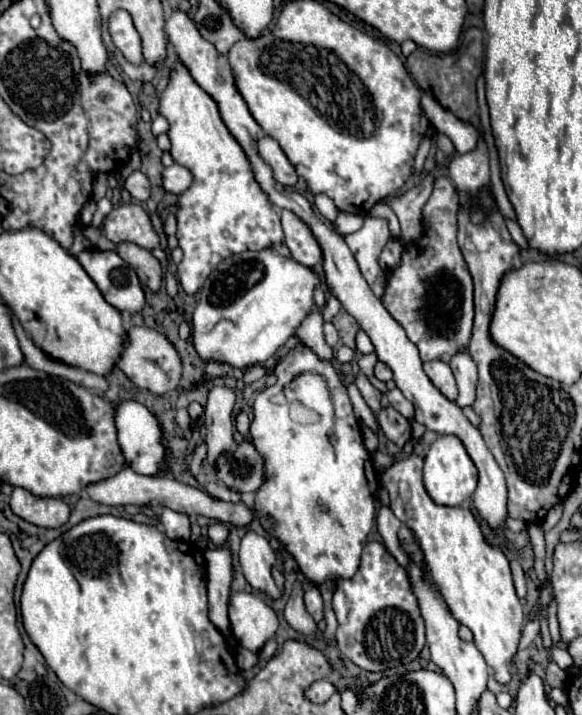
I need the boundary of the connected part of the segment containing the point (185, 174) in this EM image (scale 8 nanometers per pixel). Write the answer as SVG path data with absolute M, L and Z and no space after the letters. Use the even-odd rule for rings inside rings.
M173 164L163 170L163 188L173 194L183 194L193 184L193 174L185 170L185 166Z

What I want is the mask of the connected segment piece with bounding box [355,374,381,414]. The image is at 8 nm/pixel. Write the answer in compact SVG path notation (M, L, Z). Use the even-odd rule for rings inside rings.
M359 374L359 376L355 378L355 384L357 384L363 400L367 402L367 406L377 414L377 412L381 410L381 392L379 392L377 388L373 388L371 382L367 380L367 376L363 376L363 374Z

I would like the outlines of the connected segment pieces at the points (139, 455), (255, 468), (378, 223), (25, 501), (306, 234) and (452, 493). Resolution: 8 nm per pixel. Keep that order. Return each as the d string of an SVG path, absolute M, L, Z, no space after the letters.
M123 402L117 406L115 424L117 424L119 446L123 450L127 464L139 474L153 476L161 468L161 462L163 462L163 444L161 444L159 424L157 424L155 416L139 402Z
M243 440L235 452L225 452L215 462L215 476L229 490L255 494L265 482L265 460L253 442Z
M365 216L365 224L361 230L345 236L345 244L353 252L363 278L367 280L369 288L373 290L377 298L385 294L387 278L379 266L379 254L389 242L389 238L391 234L389 234L387 222L381 218L371 218L371 216Z
M15 488L11 494L11 510L43 528L59 528L69 520L69 506L59 498L37 498L23 488Z
M291 210L281 212L281 224L283 224L283 232L285 232L285 244L289 246L291 256L305 266L319 264L323 254L321 254L315 234L309 230L309 226L301 218L297 218L297 214L293 214Z
M439 436L427 456L425 456L425 468L423 468L423 484L429 492L429 496L443 506L459 506L465 498L469 498L477 488L477 468L473 466L473 460L469 458L463 442L457 436Z

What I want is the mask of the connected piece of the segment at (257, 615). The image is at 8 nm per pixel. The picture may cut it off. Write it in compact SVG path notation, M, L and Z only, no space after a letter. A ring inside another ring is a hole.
M247 592L231 594L229 620L233 636L251 652L259 652L267 640L275 638L279 626L273 608L263 598Z

